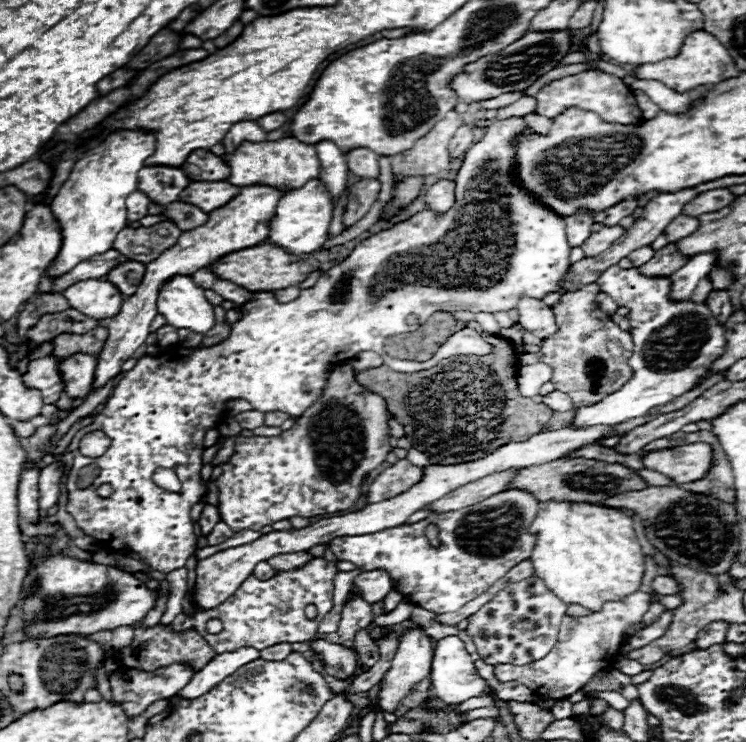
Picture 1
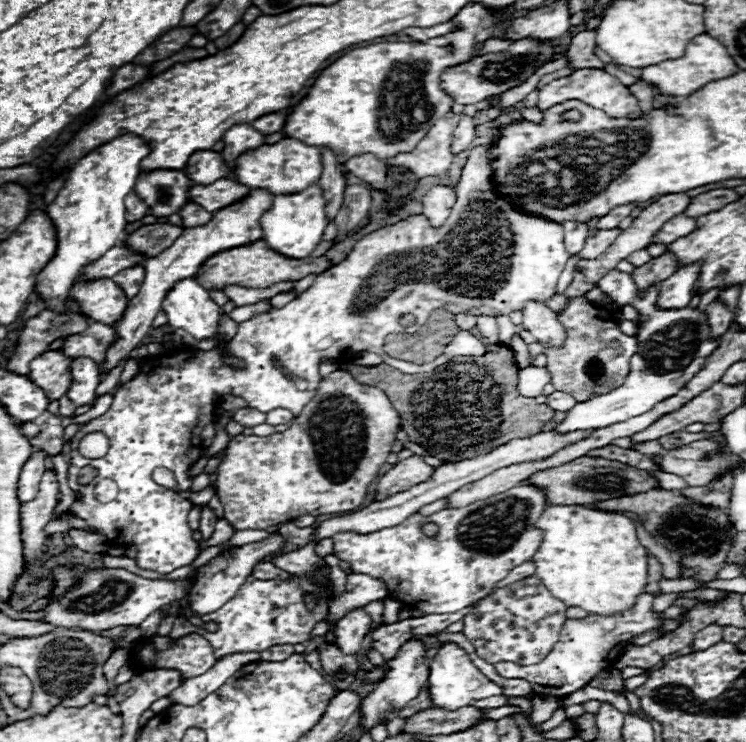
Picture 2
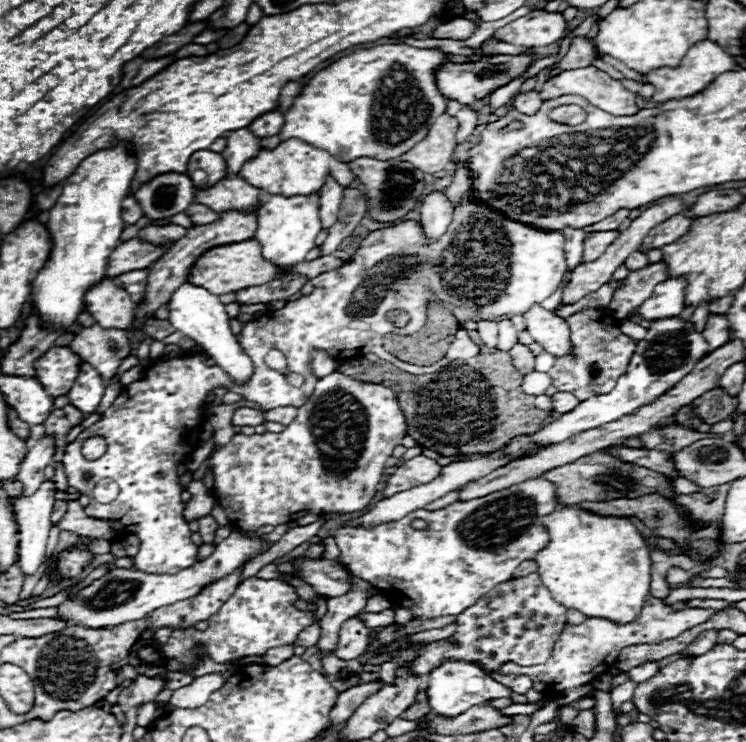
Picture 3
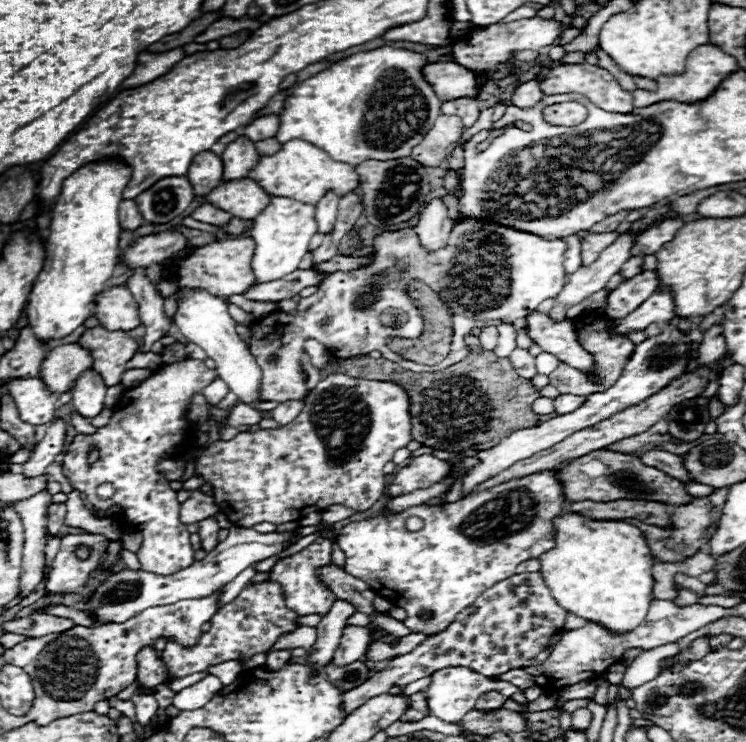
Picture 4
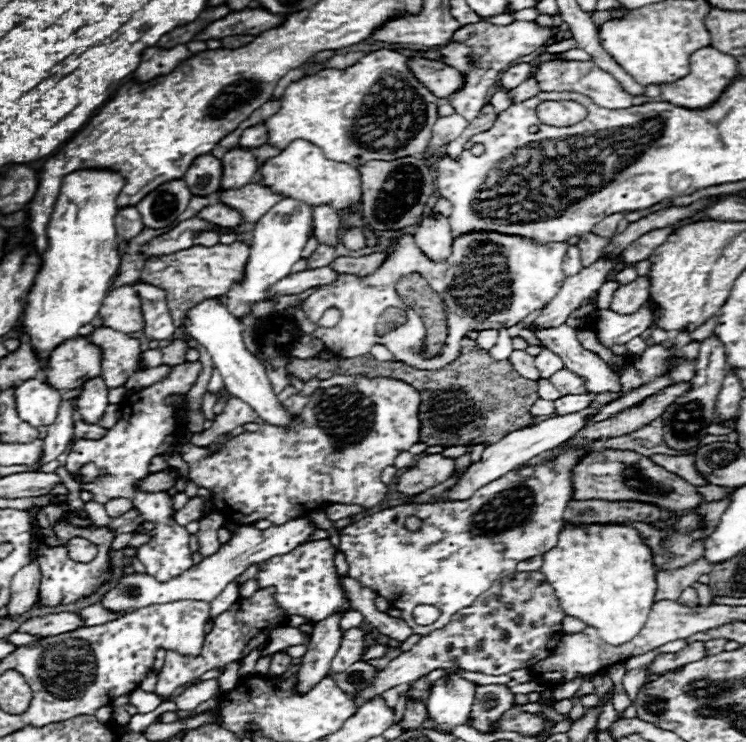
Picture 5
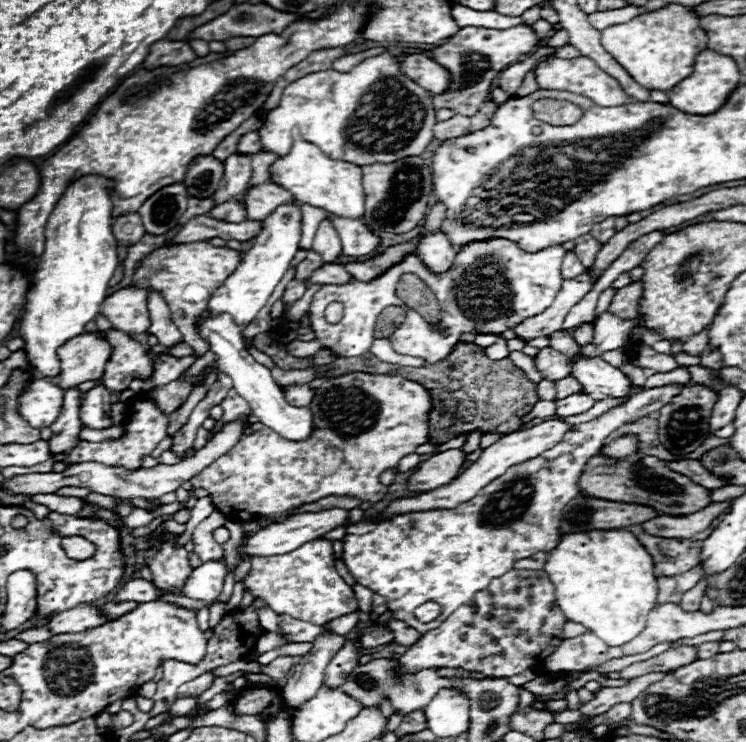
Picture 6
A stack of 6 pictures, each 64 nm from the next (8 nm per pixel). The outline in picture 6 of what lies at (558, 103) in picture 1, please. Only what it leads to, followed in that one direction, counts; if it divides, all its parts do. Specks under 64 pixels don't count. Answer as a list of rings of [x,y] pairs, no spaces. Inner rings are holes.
[[[550,56],[548,60],[544,60],[536,66],[534,74],[536,74],[536,82],[538,82],[540,88],[568,90],[568,92],[574,92],[574,94],[582,94],[582,96],[594,100],[598,106],[626,106],[626,104],[636,102],[636,100],[630,100],[630,96],[626,96],[626,92],[622,92],[622,86],[618,84],[618,80],[614,80],[610,74],[602,72],[586,56],[574,58],[574,60],[562,60],[562,58]]]

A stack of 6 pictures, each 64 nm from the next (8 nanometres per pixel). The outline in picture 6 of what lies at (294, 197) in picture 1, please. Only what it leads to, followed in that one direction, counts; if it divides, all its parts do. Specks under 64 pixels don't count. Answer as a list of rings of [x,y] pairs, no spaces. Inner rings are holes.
[[[296,200],[284,204],[282,208],[276,208],[274,214],[266,216],[266,220],[262,220],[262,232],[254,238],[254,246],[246,252],[244,260],[240,262],[236,272],[226,280],[226,284],[214,292],[214,296],[208,302],[208,310],[214,314],[228,312],[236,324],[252,322],[256,314],[264,308],[266,300],[270,298],[276,284],[282,280],[282,276],[290,268],[290,262],[300,250],[300,238],[302,238],[300,222],[302,212],[300,202]]]

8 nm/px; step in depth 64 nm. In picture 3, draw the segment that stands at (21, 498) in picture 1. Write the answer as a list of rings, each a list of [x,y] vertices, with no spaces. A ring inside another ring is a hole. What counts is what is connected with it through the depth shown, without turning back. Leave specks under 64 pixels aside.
[[[42,438],[28,450],[18,472],[18,480],[26,484],[26,496],[32,496],[40,488],[44,478],[44,468],[52,462],[52,456],[54,456],[52,438]]]

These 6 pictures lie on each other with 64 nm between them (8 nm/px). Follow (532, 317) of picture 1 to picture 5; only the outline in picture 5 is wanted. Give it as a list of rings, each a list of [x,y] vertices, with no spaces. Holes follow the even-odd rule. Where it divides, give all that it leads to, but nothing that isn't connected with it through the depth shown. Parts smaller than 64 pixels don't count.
[[[562,324],[558,328],[536,328],[532,326],[534,336],[542,342],[542,348],[552,350],[562,356],[562,362],[568,370],[582,376],[588,392],[600,394],[606,390],[620,390],[620,376],[614,374],[606,362],[602,362],[594,352],[584,350],[576,338],[576,328]]]

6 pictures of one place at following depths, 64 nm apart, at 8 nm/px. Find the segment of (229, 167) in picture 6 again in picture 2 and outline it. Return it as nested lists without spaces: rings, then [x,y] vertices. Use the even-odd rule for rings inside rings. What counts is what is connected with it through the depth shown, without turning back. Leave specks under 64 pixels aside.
[[[238,124],[238,128],[230,128],[230,132],[226,132],[222,140],[226,144],[222,150],[222,156],[230,168],[234,168],[234,160],[244,150],[258,148],[260,144],[264,144],[264,136],[252,124]]]

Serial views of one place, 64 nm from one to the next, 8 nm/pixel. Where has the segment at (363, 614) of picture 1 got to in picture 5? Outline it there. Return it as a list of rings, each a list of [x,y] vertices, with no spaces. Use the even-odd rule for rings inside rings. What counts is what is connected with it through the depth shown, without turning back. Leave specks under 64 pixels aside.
[[[350,628],[344,632],[344,638],[342,638],[342,648],[338,648],[332,664],[330,664],[330,672],[328,674],[334,674],[334,672],[344,672],[348,666],[352,666],[354,662],[362,660],[362,654],[364,654],[364,648],[366,648],[366,634],[362,628]]]

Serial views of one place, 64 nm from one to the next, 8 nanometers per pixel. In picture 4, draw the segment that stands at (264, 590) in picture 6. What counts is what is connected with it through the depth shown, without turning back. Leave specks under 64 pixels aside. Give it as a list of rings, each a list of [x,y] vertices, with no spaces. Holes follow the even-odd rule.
[[[318,538],[314,544],[310,544],[308,548],[304,548],[302,552],[284,558],[280,562],[274,564],[274,568],[270,570],[270,580],[280,582],[284,588],[284,596],[286,596],[286,606],[294,612],[298,612],[300,616],[308,616],[308,614],[326,614],[332,606],[332,602],[336,600],[336,596],[324,588],[316,576],[314,576],[314,568],[324,566],[330,562],[330,550],[332,550],[332,542],[328,538]]]

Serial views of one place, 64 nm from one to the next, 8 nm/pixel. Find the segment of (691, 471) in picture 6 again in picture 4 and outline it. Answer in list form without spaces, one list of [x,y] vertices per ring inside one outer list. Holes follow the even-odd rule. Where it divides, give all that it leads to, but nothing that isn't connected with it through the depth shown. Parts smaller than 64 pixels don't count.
[[[648,450],[648,452],[634,454],[634,456],[638,456],[646,466],[654,466],[654,468],[666,472],[668,476],[672,476],[676,480],[682,480],[682,482],[690,480],[690,476],[682,464],[682,458],[676,454],[670,454],[664,450]]]

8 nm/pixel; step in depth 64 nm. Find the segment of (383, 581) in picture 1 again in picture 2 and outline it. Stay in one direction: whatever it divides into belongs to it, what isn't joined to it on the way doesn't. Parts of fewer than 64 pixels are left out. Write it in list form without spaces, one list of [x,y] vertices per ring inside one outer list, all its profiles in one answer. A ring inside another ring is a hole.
[[[350,574],[348,576],[348,590],[342,598],[334,598],[330,602],[330,612],[328,618],[340,620],[348,610],[356,606],[366,606],[374,600],[382,600],[388,596],[388,588],[382,580],[372,578],[372,576],[362,576],[362,574]]]

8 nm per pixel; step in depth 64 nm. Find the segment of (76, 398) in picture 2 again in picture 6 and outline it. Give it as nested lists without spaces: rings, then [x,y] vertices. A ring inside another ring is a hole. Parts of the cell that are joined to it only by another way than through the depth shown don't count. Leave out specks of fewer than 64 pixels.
[[[104,384],[94,386],[82,396],[80,420],[88,428],[108,428],[110,426],[110,390]]]

